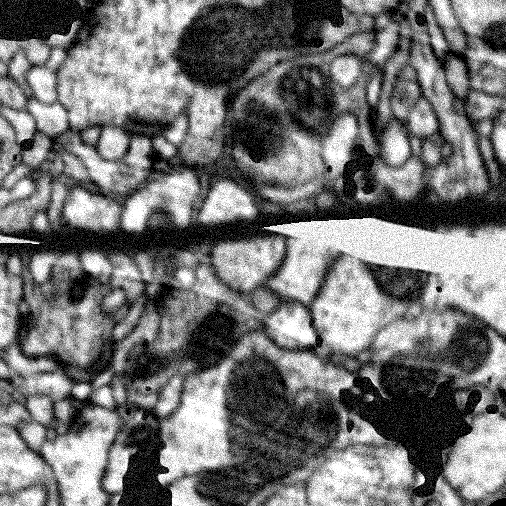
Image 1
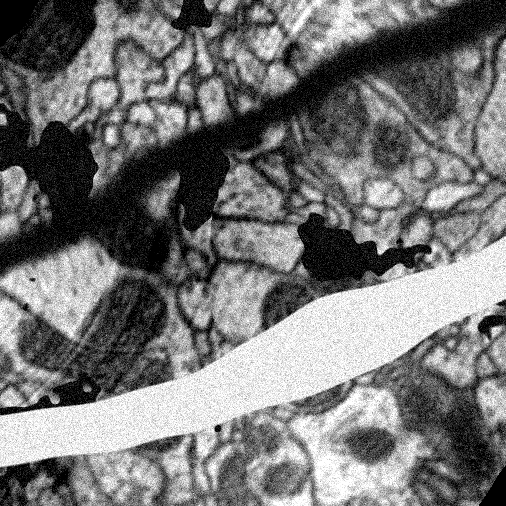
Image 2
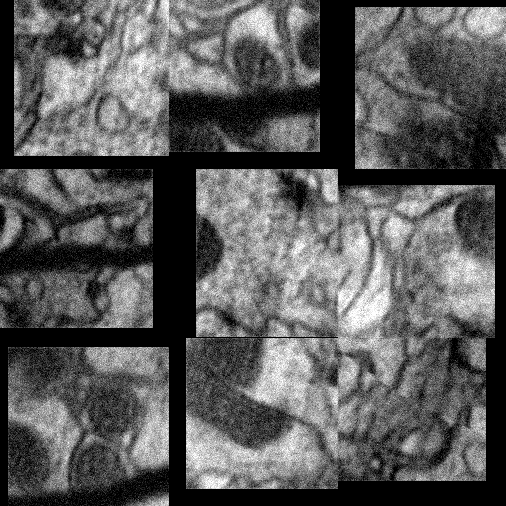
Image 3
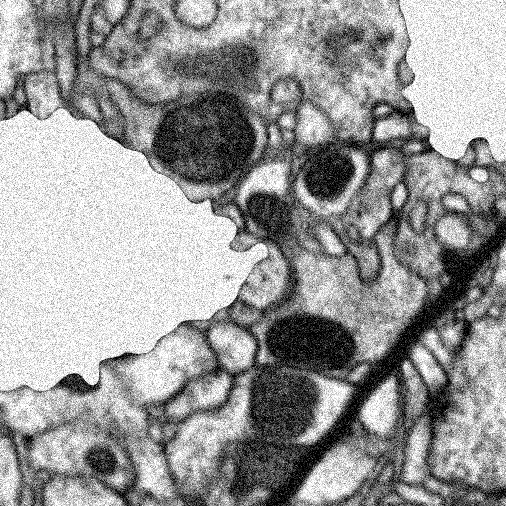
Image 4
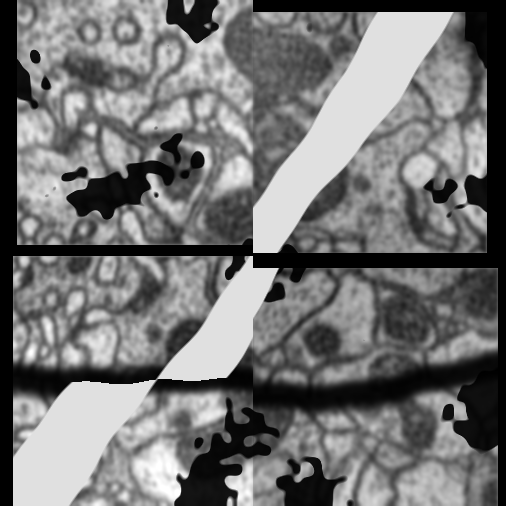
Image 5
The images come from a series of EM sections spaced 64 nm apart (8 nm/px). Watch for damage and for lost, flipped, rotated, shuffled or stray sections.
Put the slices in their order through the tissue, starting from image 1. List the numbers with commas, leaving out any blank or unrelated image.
1, 2, 3, 5, 4

